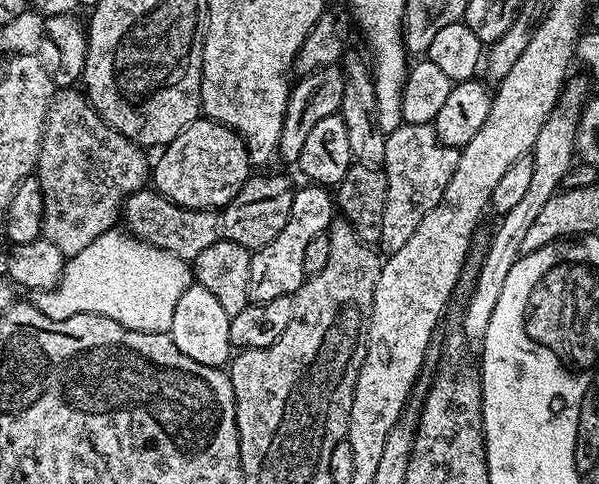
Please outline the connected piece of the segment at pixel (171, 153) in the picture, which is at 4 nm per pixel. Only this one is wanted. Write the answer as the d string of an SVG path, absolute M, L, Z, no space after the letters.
M195 119L173 136L165 147L162 163L155 162L152 167L152 187L178 207L197 211L225 208L252 172L246 142L231 127L214 119Z

